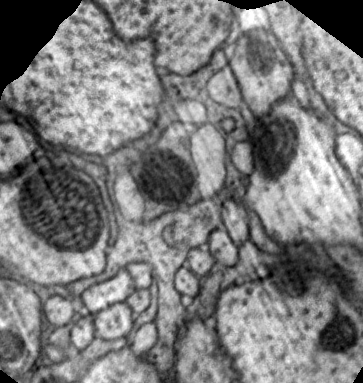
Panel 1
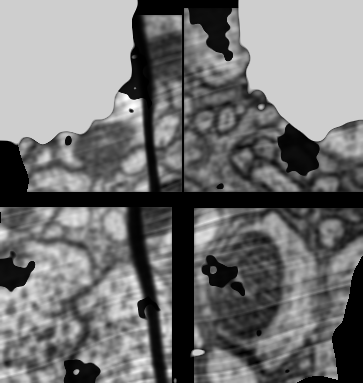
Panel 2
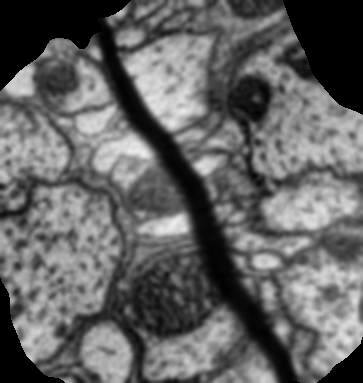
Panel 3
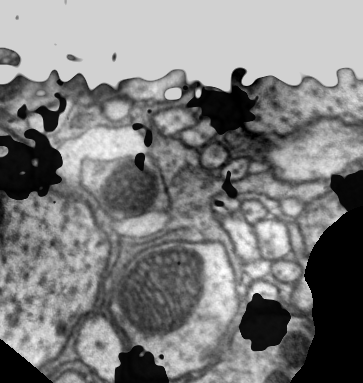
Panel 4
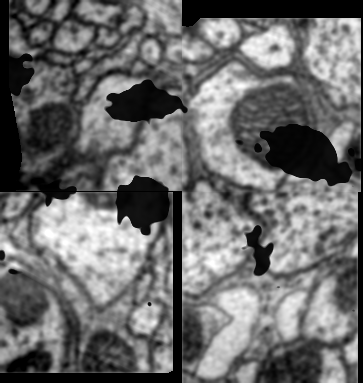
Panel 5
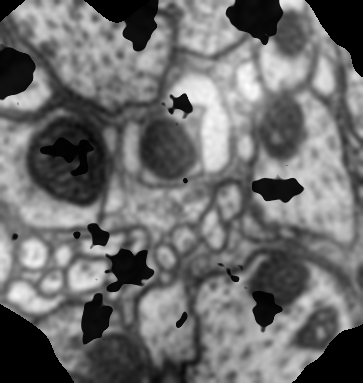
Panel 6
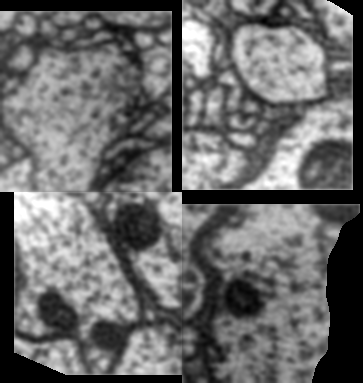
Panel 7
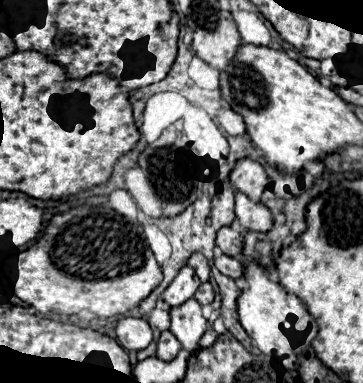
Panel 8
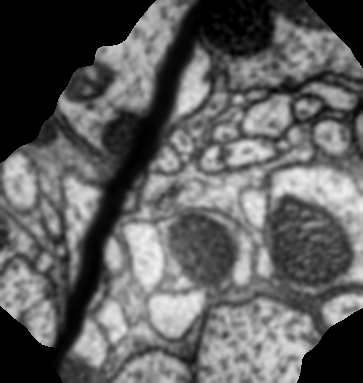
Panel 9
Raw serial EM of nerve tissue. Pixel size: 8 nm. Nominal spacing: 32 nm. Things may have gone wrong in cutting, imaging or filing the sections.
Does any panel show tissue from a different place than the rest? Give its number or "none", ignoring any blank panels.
7

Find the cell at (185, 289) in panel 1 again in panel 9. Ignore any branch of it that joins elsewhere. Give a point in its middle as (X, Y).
(181, 141)

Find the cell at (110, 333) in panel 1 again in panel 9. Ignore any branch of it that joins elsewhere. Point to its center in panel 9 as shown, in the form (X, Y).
(271, 117)

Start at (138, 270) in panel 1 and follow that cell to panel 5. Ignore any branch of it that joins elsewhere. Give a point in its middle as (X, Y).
(132, 16)

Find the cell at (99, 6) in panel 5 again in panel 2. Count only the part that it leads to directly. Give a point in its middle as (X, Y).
(278, 183)

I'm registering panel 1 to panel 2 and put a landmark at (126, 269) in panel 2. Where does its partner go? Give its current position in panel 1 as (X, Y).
(148, 94)

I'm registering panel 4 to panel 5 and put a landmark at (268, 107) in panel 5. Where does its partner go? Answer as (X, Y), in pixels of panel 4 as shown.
(148, 306)

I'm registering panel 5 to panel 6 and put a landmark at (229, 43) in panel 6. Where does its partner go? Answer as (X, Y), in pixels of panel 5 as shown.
(299, 266)

